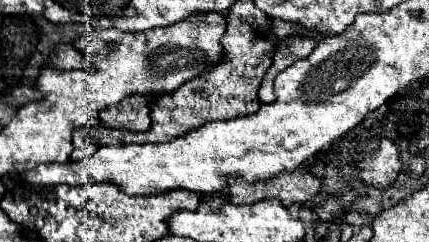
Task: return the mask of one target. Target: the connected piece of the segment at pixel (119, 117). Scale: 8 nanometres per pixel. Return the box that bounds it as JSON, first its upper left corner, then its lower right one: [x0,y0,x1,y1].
[99,95,157,131]

